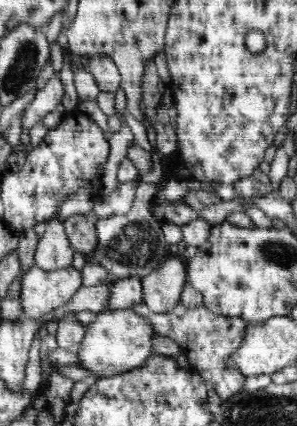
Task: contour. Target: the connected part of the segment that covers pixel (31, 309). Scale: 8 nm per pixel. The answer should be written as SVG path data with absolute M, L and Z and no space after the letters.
M34 265L21 281L20 301L23 312L31 318L39 319L67 303L81 285L81 270L72 265L49 271Z

